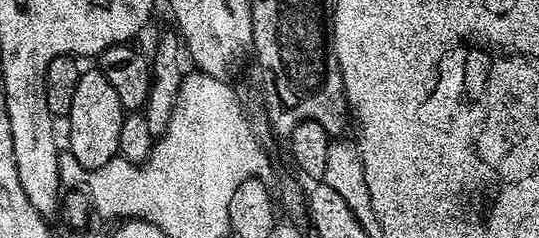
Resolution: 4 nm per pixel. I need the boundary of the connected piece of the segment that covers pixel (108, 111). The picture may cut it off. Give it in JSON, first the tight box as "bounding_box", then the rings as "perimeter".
{"bounding_box":[69,70,125,169],"perimeter":[[[98,70],[80,71],[77,90],[73,93],[73,106],[69,117],[69,123],[71,123],[69,151],[73,154],[73,158],[77,158],[77,162],[81,166],[92,169],[100,168],[105,162],[109,162],[115,156],[120,155],[118,139],[124,117],[125,109],[121,106],[121,98],[117,98],[117,90],[113,90],[113,86],[109,86],[109,81]]]}

